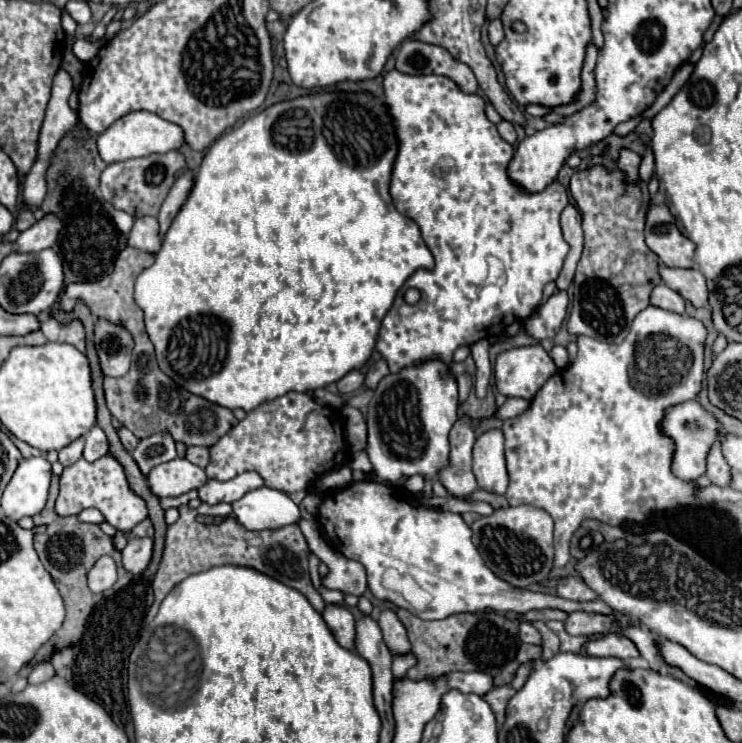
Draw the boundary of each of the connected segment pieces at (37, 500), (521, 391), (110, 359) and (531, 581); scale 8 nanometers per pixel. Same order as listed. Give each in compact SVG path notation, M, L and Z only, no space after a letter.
M45 457L21 459L3 491L3 513L13 521L37 515L45 507L49 481L51 463Z
M539 343L517 347L497 357L495 385L505 397L521 397L531 401L545 381L557 371L559 369L555 367L553 359Z
M97 319L95 323L95 349L101 361L101 369L109 377L123 377L131 365L133 337L107 319Z
M533 505L501 507L489 517L471 525L473 543L485 565L503 581L515 587L531 587L551 575L553 569L553 519Z

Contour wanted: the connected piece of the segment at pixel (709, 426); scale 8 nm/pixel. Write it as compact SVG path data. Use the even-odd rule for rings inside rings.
M685 401L667 409L667 413L663 413L661 429L663 433L667 433L667 437L675 441L675 457L671 461L671 471L675 473L675 477L683 481L695 481L705 473L707 453L711 445L717 443L719 433L725 431L723 425L711 413L707 413L697 401Z

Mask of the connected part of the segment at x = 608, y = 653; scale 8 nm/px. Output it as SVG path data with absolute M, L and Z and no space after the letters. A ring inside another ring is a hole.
M607 633L607 635L601 635L599 639L591 639L585 651L587 655L593 655L593 657L619 657L623 661L639 657L637 647L621 633Z

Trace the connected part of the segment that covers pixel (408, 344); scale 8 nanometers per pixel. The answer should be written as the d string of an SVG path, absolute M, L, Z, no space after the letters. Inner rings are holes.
M395 69L385 75L383 87L385 87L385 103L389 105L389 111L393 115L393 123L395 123L395 129L397 129L397 139L401 141L399 153L397 153L397 159L395 159L395 167L393 167L393 175L391 175L391 197L393 197L395 209L401 215L413 219L419 225L421 235L423 235L423 241L427 243L429 251L435 257L435 269L431 269L431 271L419 269L419 271L415 271L405 281L405 285L397 293L397 299L395 299L389 315L385 315L385 319L381 323L381 329L379 329L379 337L377 337L377 347L375 349L387 361L389 371L391 373L399 373L401 369L417 367L417 365L423 365L425 361L433 361L433 359L439 359L439 361L443 361L443 363L449 365L451 359L453 359L453 351L457 347L461 347L461 345L473 345L479 339L487 339L489 333L491 333L491 337L499 337L513 321L525 319L539 305L539 301L543 297L543 287L549 281L555 281L557 279L557 275L559 275L559 271L563 267L563 259L565 259L565 255L569 251L569 245L565 243L563 233L561 233L561 227L559 227L559 215L561 215L563 207L569 203L569 197L567 197L565 187L559 181L553 181L541 193L527 193L523 187L519 187L517 183L513 183L509 179L507 165L513 159L511 145L505 139L501 139L501 135L497 133L497 125L487 119L487 115L485 115L485 101L479 95L467 95L467 93L463 93L451 79L441 77L441 75L405 75L405 73L399 73ZM489 255L493 255L499 261L503 261L503 265L505 265L505 283L503 285L497 285L497 287L479 287L487 279L487 263L485 263L485 259ZM411 287L419 289L419 293L421 293L421 299L415 305L407 305L405 299L403 299L403 293L407 289L411 289Z

